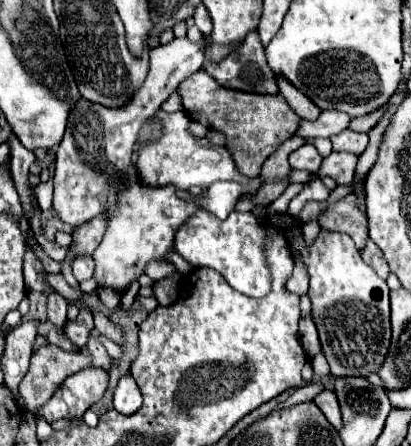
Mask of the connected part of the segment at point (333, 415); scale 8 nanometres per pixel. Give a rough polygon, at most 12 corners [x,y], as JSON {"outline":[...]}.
{"outline":[[333,390],[313,398],[325,418],[339,430],[341,412]]}

